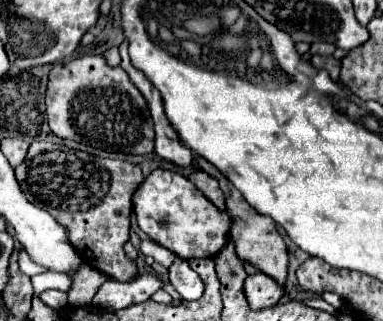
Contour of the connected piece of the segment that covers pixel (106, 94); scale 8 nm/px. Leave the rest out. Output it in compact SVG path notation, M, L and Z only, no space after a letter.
M85 55L67 63L55 63L45 91L51 131L61 139L79 141L105 151L131 155L153 153L153 123L147 103L121 67L109 67L101 55Z

